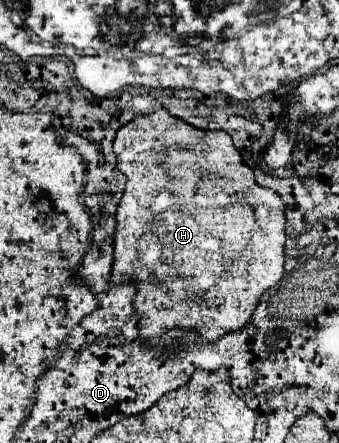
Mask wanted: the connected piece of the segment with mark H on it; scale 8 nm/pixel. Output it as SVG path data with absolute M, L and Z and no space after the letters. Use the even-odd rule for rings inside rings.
M159 109L159 111L151 113L151 115L139 115L131 123L123 125L117 131L117 137L113 141L113 149L115 149L115 155L117 155L117 167L127 177L127 187L125 187L125 195L123 195L123 199L119 203L119 211L117 211L115 263L113 263L111 281L115 285L123 283L125 279L137 281L137 295L135 295L133 309L137 311L137 315L141 315L141 321L139 321L141 335L145 339L149 339L149 343L155 345L157 339L169 329L183 329L183 331L191 331L193 329L193 331L197 331L201 335L201 339L213 343L213 339L217 341L225 333L233 333L233 331L243 329L245 323L251 321L251 315L253 315L253 311L257 307L257 301L263 295L263 291L273 287L283 277L283 261L285 261L283 259L283 247L285 247L285 215L283 215L283 207L285 205L283 205L279 193L273 191L273 189L265 189L265 187L255 183L253 169L243 163L239 151L233 147L231 137L225 131L201 131L201 129L195 129L195 127L187 125L185 121L169 115L165 109ZM141 235L149 235L147 241L153 247L157 247L161 251L161 255L165 255L165 261L161 259L161 255L155 249L149 249L143 243L137 243L137 239L141 239ZM137 245L143 247L145 251L153 253L157 257L157 261L147 263L143 257L139 257L137 255Z

